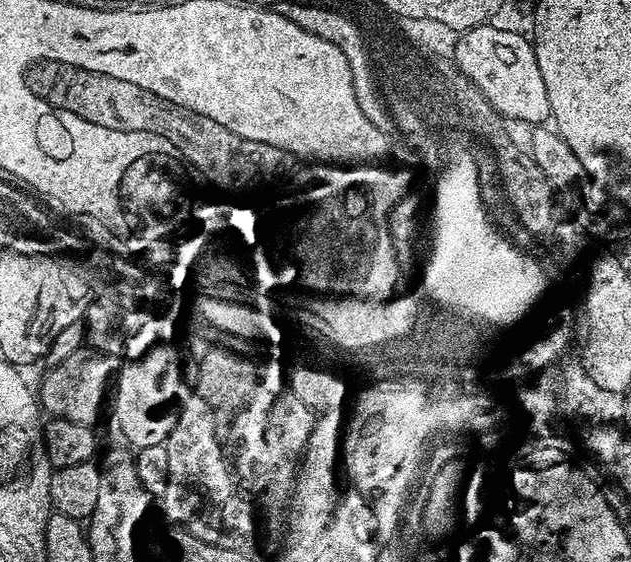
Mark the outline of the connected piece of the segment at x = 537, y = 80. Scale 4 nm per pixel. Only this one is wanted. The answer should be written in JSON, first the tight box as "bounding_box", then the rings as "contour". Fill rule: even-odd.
{"bounding_box":[455,22,551,126],"contour":[[[491,22],[468,28],[456,42],[455,64],[496,113],[511,122],[524,120],[530,126],[543,126],[551,120],[549,90],[545,90],[541,66],[537,66],[535,45],[524,36],[522,31],[501,30]]]}

